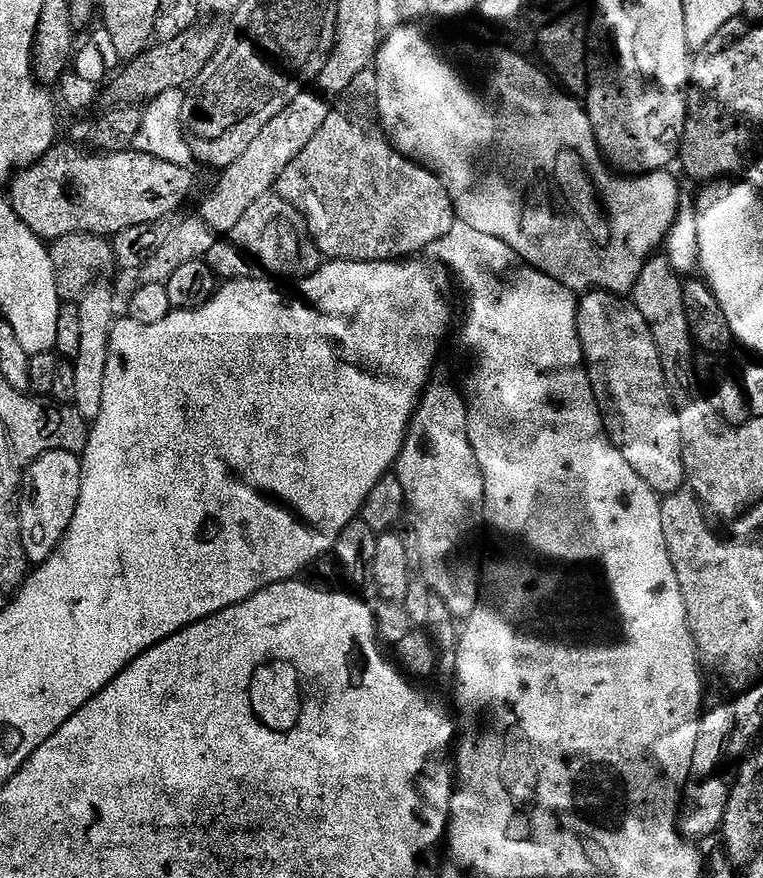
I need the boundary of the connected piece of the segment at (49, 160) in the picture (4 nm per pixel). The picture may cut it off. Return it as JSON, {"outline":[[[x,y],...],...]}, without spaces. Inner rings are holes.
{"outline":[[[57,143],[29,168],[21,168],[12,177],[6,192],[16,217],[45,242],[75,232],[89,232],[92,236],[111,238],[126,230],[126,226],[142,226],[156,220],[168,220],[171,212],[187,198],[188,191],[192,188],[192,176],[184,164],[166,162],[135,150],[89,154],[83,147],[67,143]]]}

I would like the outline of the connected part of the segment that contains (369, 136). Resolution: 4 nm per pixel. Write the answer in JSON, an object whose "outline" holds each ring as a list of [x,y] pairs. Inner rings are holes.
{"outline":[[[352,95],[339,97],[314,138],[282,171],[276,180],[275,195],[304,219],[317,250],[328,260],[374,262],[415,257],[452,229],[452,225],[457,223],[456,211],[452,209],[440,179],[397,152],[380,127],[379,119],[375,115],[367,116],[359,98]]]}

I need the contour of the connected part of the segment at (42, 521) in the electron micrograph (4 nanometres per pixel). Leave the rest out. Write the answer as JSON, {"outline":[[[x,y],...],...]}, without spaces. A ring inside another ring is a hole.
{"outline":[[[54,450],[42,454],[37,460],[31,461],[23,469],[22,487],[20,489],[20,537],[25,552],[33,561],[39,562],[53,552],[60,544],[68,523],[72,521],[72,514],[76,509],[76,494],[80,491],[80,456],[75,452]]]}

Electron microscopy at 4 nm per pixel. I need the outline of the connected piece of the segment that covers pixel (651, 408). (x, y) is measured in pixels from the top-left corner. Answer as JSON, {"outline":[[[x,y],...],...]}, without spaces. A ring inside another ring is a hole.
{"outline":[[[589,290],[579,297],[576,306],[576,334],[584,351],[584,362],[588,369],[588,382],[600,405],[604,418],[604,431],[612,439],[612,445],[630,462],[638,478],[663,498],[685,487],[684,447],[680,414],[664,381],[656,344],[642,314],[630,302],[620,304],[621,297],[611,292]]]}

